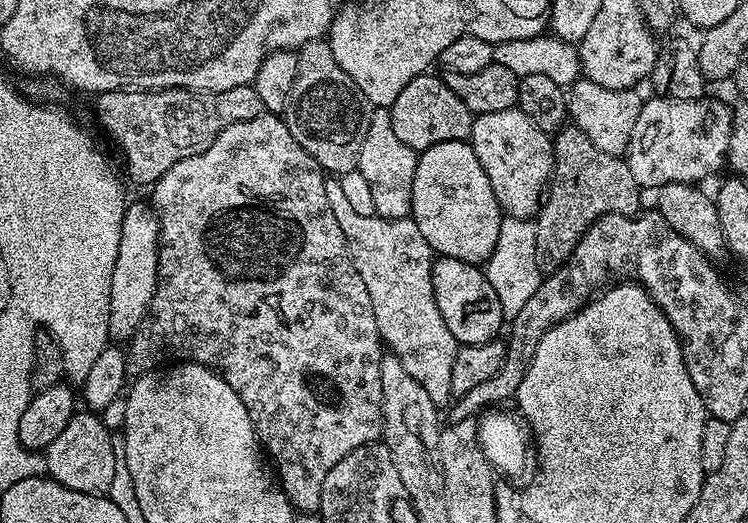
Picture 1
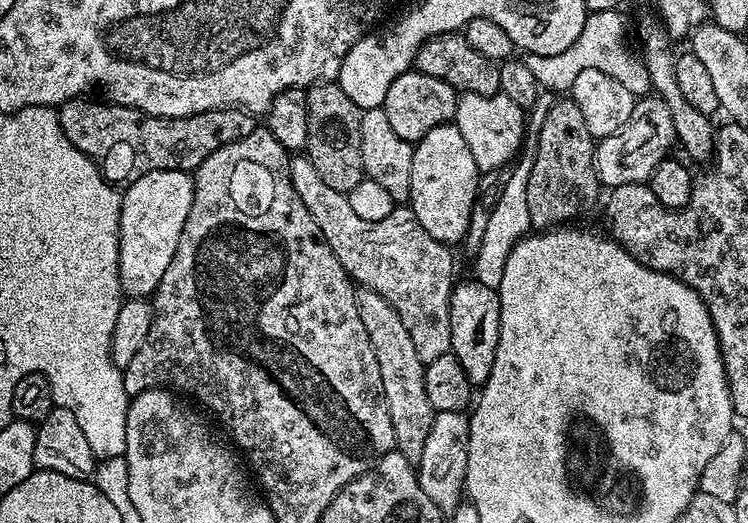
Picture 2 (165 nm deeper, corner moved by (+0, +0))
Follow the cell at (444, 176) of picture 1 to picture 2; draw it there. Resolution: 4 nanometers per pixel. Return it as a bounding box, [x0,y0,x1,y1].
[407,122,482,246]

